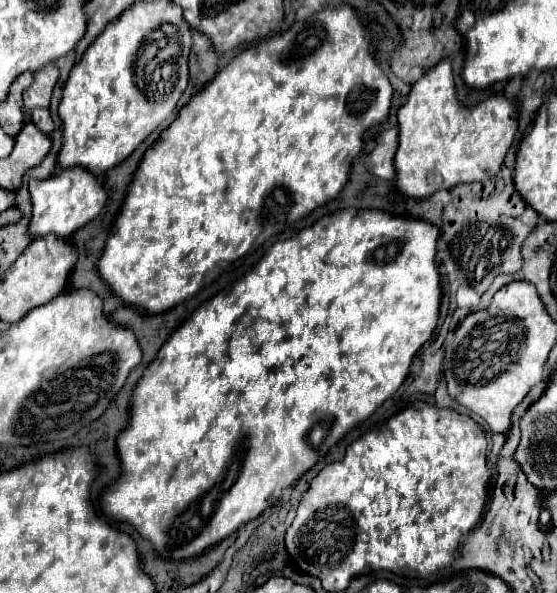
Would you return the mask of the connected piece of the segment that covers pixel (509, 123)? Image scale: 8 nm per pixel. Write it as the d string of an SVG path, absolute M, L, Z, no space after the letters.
M449 57L413 83L405 105L397 111L397 121L399 149L395 187L399 193L415 199L431 197L433 193L453 189L459 183L475 183L495 177L519 131L517 103L509 99L505 91L499 91L473 107L459 103Z

